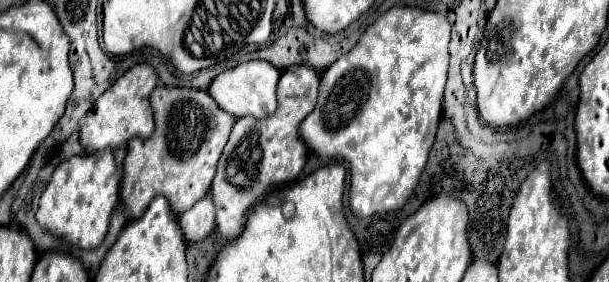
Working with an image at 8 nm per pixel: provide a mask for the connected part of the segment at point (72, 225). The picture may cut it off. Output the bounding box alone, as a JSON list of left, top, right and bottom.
[37,150,121,248]

